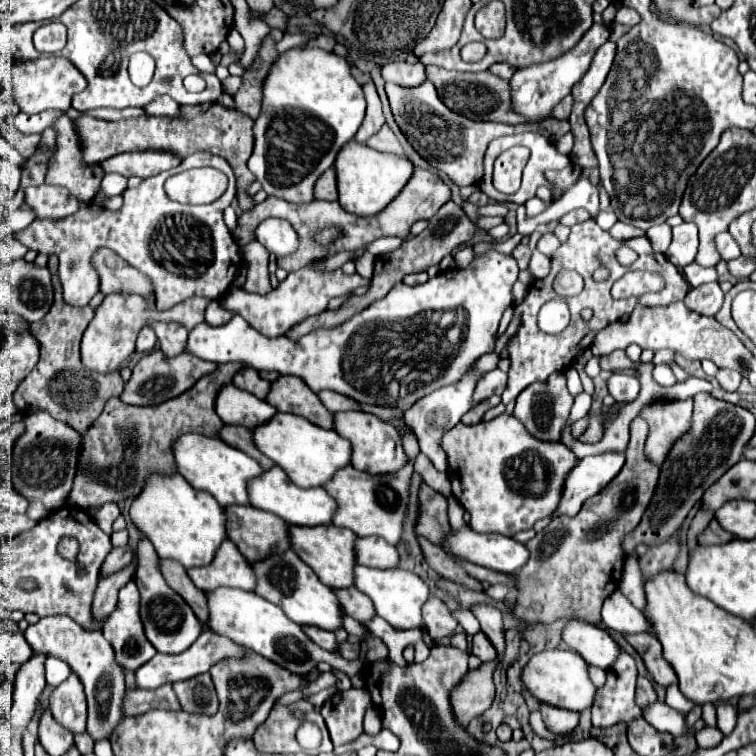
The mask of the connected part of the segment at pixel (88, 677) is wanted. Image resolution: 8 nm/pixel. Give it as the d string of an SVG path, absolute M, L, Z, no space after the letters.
M67 615L43 617L35 625L29 625L23 635L35 653L45 653L49 657L57 657L69 663L71 671L79 677L79 681L85 687L87 705L89 705L87 733L95 741L109 739L123 719L125 679L123 679L123 671L117 667L113 659L113 649L109 647L105 637L101 633L87 633L81 625L77 625Z

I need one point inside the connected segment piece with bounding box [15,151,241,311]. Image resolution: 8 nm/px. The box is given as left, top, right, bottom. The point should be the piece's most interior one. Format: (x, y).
(151, 232)

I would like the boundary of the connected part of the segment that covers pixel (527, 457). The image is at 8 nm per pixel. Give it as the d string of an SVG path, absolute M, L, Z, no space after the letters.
M507 413L495 417L489 423L485 421L477 425L457 423L451 431L445 433L441 445L449 457L447 475L453 485L453 497L471 515L469 527L477 533L499 533L507 537L533 529L535 521L549 517L557 509L563 481L577 463L569 447L565 447L563 443L541 443L539 439L533 439L525 431L521 421L517 421L513 415L507 415Z

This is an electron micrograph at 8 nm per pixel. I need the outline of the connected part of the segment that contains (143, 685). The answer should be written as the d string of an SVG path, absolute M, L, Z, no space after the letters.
M203 631L199 635L199 639L183 653L179 655L163 655L163 653L157 653L149 663L145 663L145 667L137 669L135 671L135 683L139 689L147 689L147 691L153 691L165 683L175 683L175 681L183 681L183 679L189 679L189 677L195 677L195 675L201 675L201 673L207 673L209 667L213 663L217 663L219 659L225 659L225 657L241 657L243 655L243 649L239 645L235 645L233 641L229 641L227 637L223 635L217 635L217 633L211 633L211 631Z

